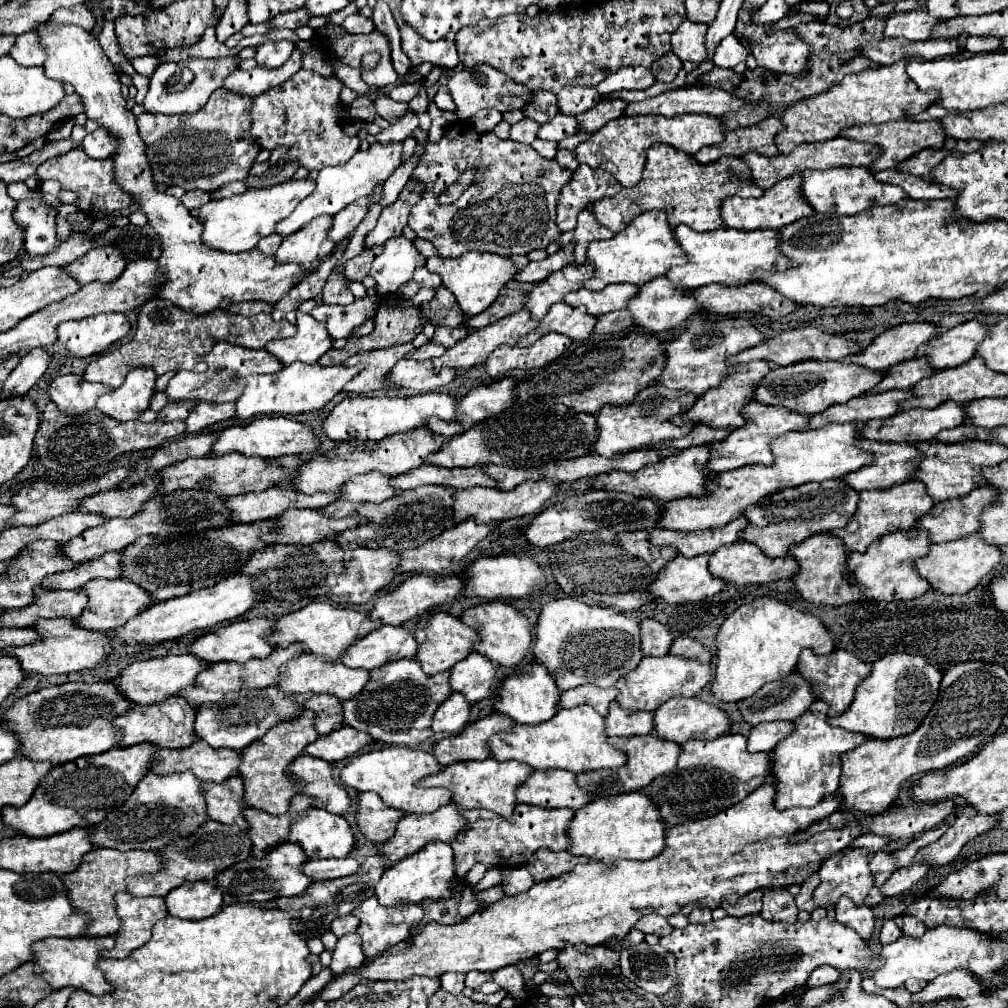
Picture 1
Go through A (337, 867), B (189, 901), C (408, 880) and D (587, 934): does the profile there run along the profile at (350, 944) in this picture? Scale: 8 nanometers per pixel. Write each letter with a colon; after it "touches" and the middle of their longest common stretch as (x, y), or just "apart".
A: apart
B: apart
C: apart
D: touches (351, 968)

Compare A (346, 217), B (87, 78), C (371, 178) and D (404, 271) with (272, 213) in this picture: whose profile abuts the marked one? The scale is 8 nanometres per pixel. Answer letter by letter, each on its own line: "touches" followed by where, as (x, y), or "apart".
A: apart
B: touches (217, 248)
C: touches (296, 206)
D: apart

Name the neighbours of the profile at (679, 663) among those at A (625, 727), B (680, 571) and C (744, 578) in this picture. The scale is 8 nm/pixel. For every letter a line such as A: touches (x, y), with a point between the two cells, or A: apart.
A: touches (630, 709)
B: apart
C: apart

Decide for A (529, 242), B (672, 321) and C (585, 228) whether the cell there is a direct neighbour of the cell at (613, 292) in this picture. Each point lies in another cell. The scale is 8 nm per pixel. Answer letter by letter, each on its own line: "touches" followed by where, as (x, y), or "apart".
A: apart
B: touches (633, 298)
C: apart

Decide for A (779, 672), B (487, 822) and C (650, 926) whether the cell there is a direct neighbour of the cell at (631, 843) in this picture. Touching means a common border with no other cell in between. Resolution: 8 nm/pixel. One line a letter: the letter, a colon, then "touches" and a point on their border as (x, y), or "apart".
A: apart
B: touches (566, 831)
C: apart

